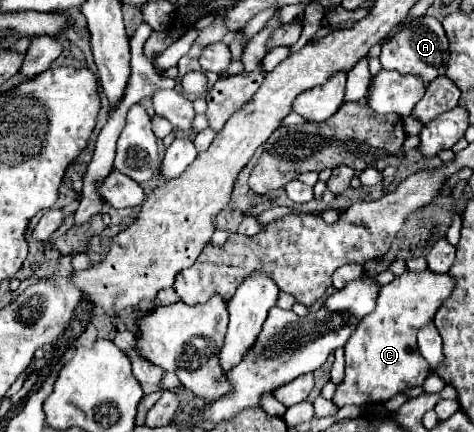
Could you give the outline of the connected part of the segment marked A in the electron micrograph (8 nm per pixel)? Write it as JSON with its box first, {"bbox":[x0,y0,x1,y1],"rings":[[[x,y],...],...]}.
{"bbox":[380,16,448,86],"rings":[[[422,16],[410,24],[402,32],[398,32],[388,44],[382,46],[380,64],[388,70],[398,70],[400,74],[414,74],[422,78],[424,86],[428,86],[434,78],[446,72],[446,54],[448,54],[448,38],[442,24],[432,16]]]}

